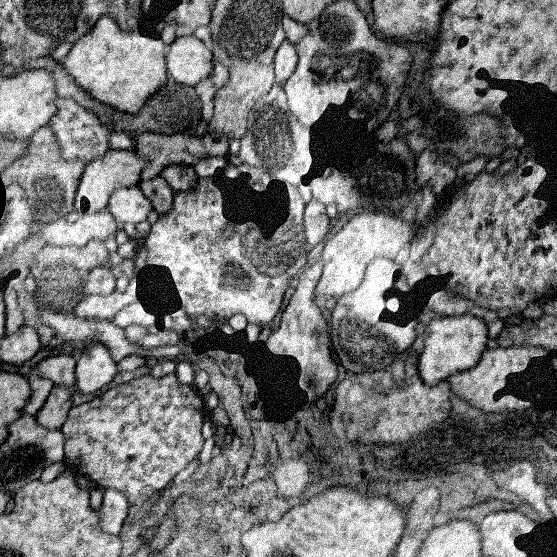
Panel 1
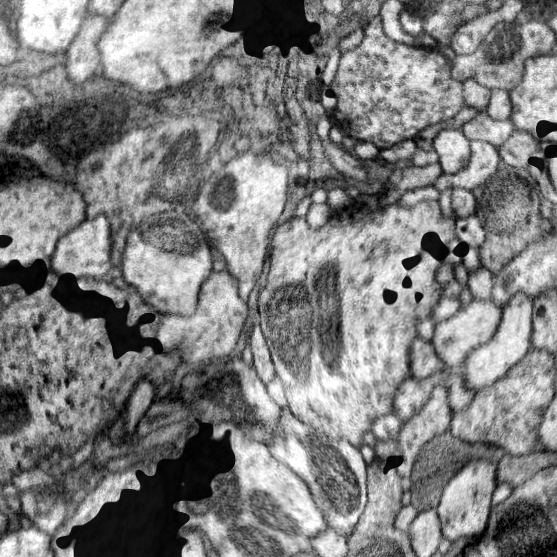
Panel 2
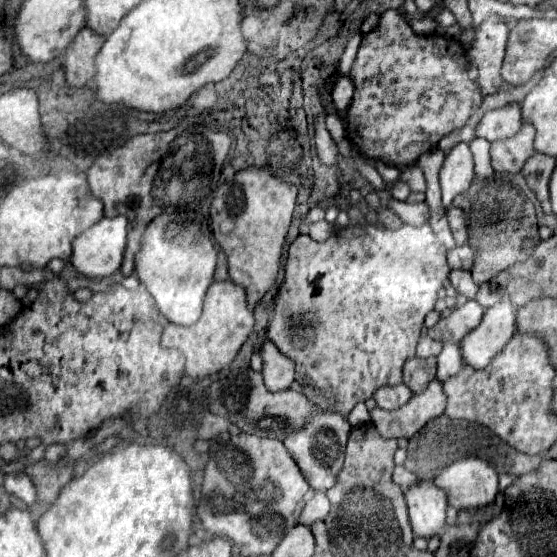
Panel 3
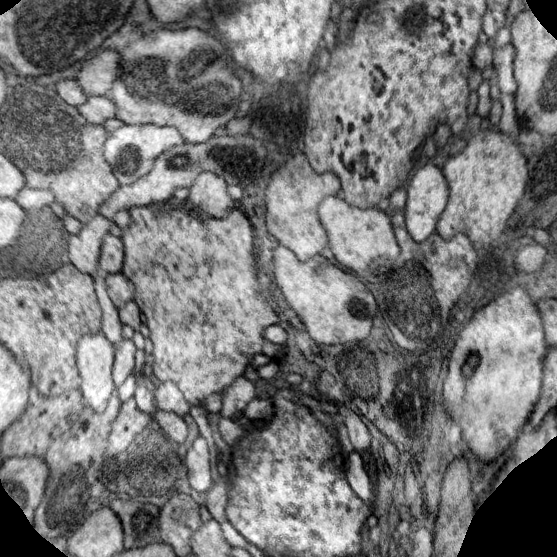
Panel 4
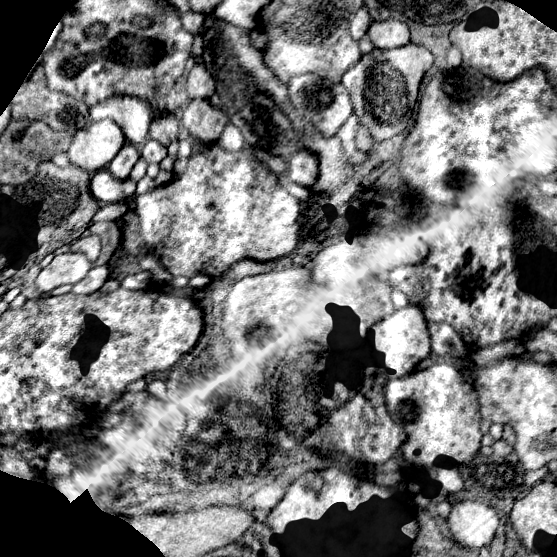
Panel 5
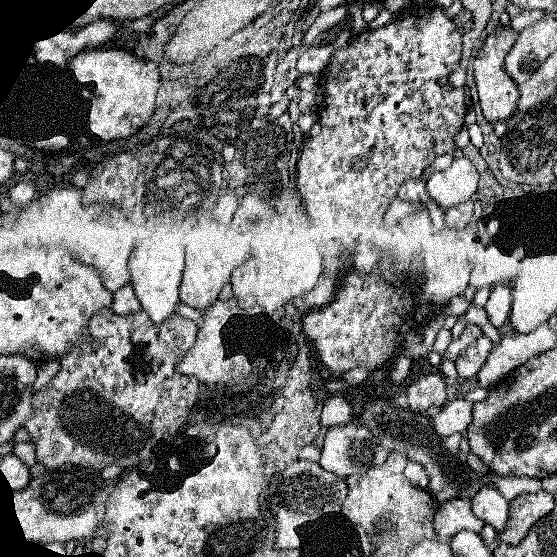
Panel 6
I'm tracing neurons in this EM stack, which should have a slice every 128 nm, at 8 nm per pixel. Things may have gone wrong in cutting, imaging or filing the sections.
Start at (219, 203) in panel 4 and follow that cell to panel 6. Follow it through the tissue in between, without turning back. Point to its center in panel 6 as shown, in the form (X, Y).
(336, 412)

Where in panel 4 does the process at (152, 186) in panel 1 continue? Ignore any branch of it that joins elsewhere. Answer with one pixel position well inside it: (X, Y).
(129, 314)

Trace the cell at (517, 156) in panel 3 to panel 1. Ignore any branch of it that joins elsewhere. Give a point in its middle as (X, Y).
(17, 348)

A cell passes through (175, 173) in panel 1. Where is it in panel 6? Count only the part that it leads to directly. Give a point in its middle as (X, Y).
(473, 360)

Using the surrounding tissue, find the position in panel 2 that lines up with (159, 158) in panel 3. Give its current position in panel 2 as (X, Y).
(150, 155)

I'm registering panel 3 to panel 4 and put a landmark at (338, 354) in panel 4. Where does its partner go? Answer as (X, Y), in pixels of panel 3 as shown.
(290, 179)

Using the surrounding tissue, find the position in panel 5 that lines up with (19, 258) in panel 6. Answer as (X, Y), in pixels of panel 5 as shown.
(505, 428)

